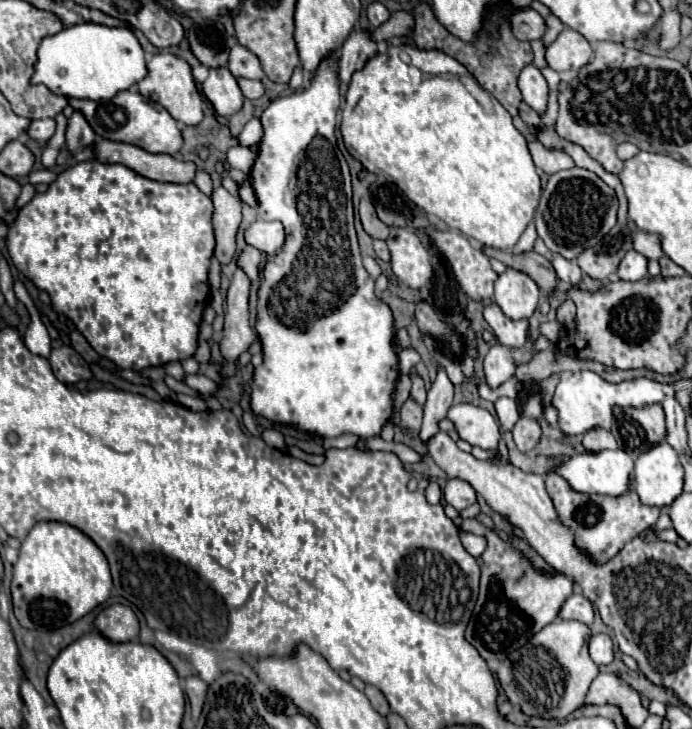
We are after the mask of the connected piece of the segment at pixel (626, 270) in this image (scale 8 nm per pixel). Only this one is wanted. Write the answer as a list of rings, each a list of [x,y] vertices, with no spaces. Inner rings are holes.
[[[628,251],[624,255],[624,259],[620,261],[620,267],[618,267],[618,277],[624,279],[624,281],[638,281],[642,277],[646,277],[646,263],[648,259],[644,255],[640,255],[638,251]]]

